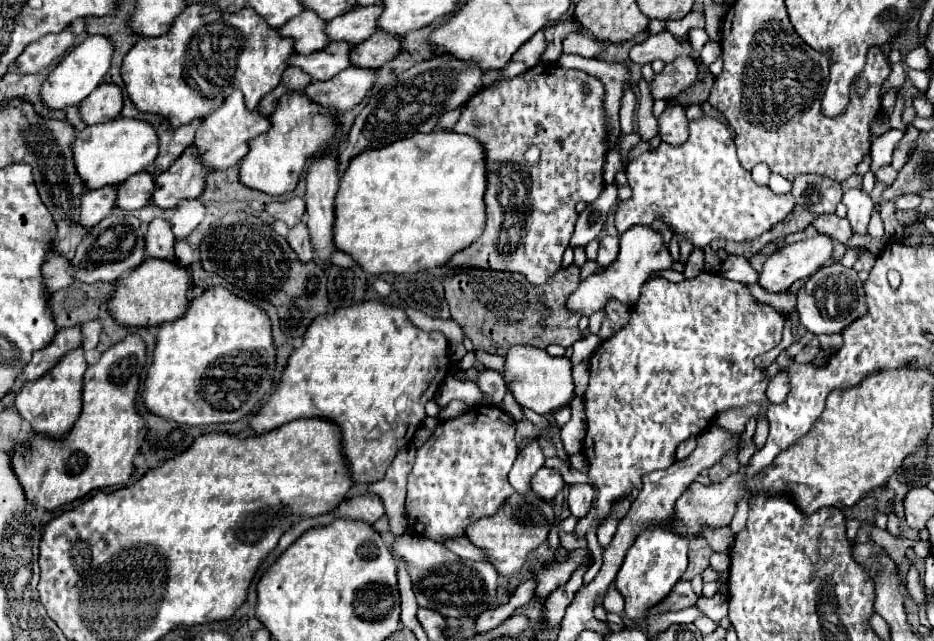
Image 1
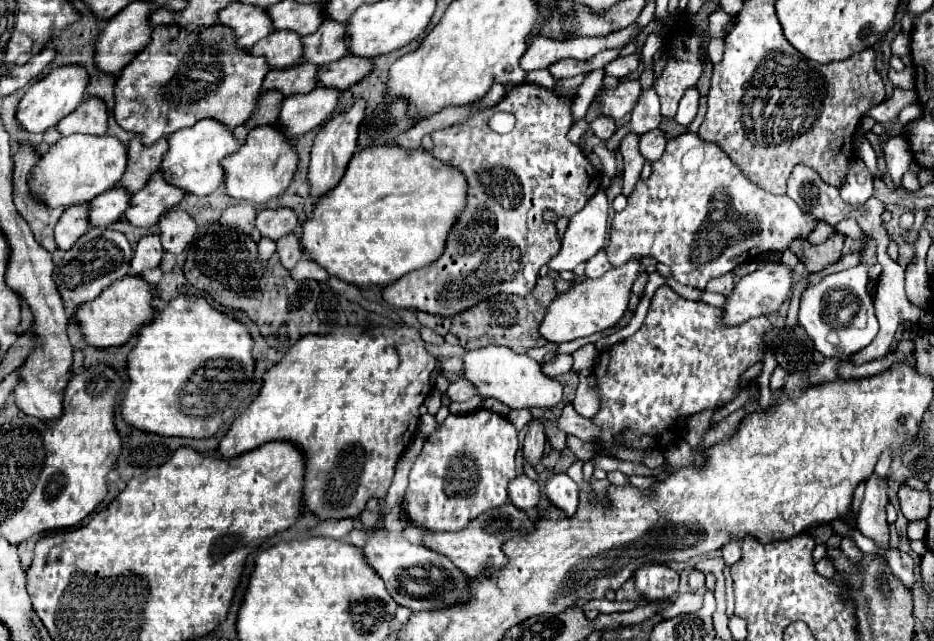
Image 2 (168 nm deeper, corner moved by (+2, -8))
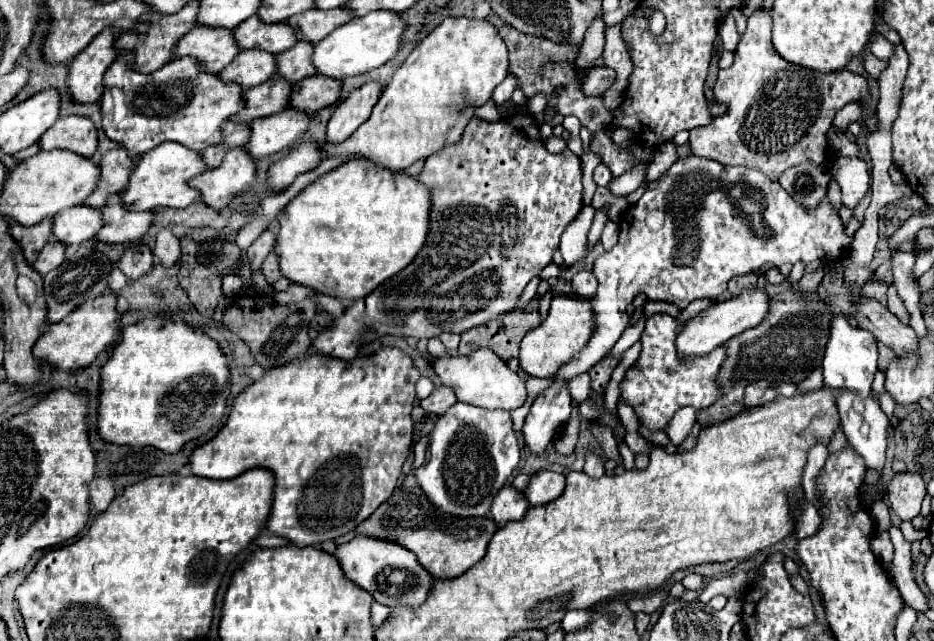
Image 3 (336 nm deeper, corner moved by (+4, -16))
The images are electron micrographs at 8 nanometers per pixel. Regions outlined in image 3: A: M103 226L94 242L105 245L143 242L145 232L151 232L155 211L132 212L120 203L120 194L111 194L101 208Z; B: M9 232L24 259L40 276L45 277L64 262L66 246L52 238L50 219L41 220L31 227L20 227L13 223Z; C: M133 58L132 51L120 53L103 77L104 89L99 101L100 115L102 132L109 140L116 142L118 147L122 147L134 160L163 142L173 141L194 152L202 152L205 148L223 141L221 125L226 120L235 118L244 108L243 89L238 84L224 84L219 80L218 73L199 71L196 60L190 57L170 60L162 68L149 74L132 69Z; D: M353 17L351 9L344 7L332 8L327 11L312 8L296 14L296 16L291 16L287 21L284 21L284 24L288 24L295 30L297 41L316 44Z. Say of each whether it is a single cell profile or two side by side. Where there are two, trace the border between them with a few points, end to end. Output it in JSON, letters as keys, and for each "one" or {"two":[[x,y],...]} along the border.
{"A":"one","B":{"two":[[51,237],[38,252],[32,265]]},"C":"one","D":"one"}

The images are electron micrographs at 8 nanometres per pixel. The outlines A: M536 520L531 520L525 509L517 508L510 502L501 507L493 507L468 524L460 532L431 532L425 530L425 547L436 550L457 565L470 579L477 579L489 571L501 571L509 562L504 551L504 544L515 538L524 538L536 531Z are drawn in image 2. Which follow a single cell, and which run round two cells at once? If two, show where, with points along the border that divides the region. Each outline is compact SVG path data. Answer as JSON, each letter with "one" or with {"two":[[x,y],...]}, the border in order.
{"A":"one"}

